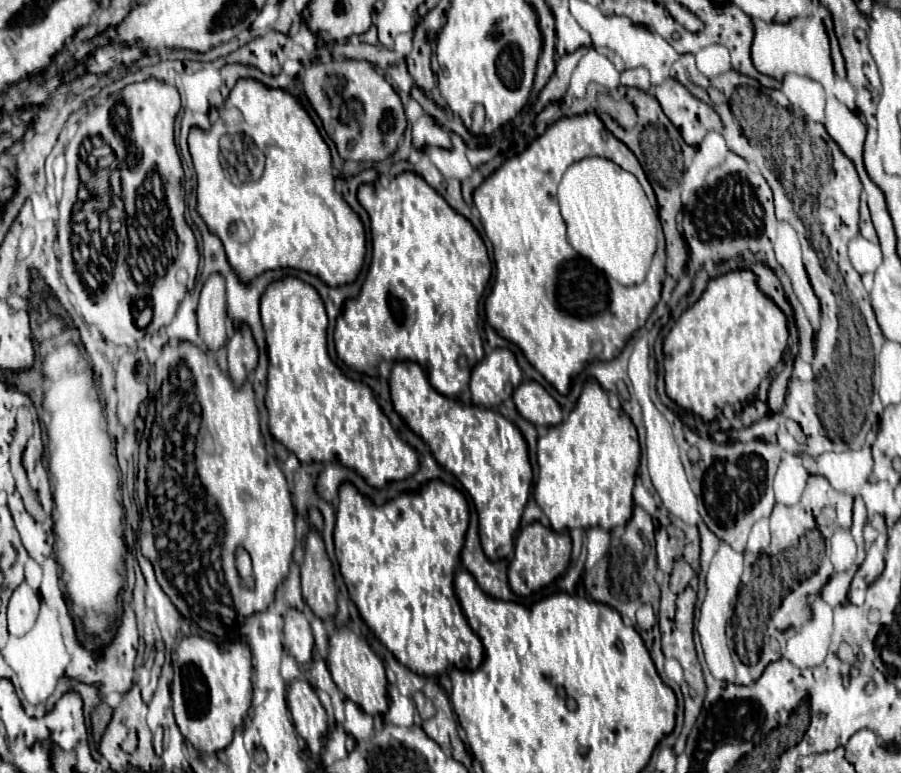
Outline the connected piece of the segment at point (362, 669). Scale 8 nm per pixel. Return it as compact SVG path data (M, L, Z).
M342 627L330 635L330 653L328 653L328 669L336 687L356 703L366 715L384 717L388 713L388 679L382 661L376 653L350 629Z

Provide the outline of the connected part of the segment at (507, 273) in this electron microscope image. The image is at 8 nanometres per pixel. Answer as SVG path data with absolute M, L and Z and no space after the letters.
M582 113L574 117L562 117L552 123L544 135L540 135L534 143L526 147L526 151L518 157L508 159L498 171L494 171L484 183L474 191L474 205L480 213L482 227L486 237L494 247L494 263L496 263L496 281L492 293L486 299L486 319L496 329L500 337L520 347L528 363L542 373L542 377L560 393L568 395L572 381L580 375L580 371L592 361L610 361L620 355L630 335L644 327L650 311L660 301L662 281L666 277L664 271L664 235L658 233L658 251L654 255L652 267L646 275L646 281L640 285L620 285L602 271L598 271L592 263L578 259L578 253L566 241L566 223L562 221L556 187L568 165L580 161L584 157L606 157L630 171L640 185L644 187L652 205L656 205L654 191L640 167L636 155L618 141L600 121L596 113Z

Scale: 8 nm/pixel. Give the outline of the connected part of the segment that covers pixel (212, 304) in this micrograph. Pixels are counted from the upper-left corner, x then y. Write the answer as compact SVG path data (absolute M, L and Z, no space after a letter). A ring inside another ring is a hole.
M214 273L202 287L196 309L198 333L208 351L218 351L226 343L226 289L222 275Z

